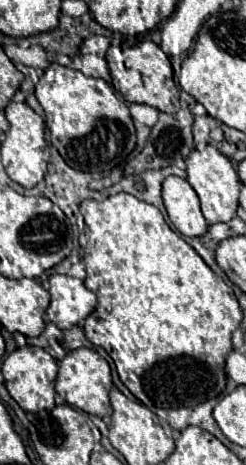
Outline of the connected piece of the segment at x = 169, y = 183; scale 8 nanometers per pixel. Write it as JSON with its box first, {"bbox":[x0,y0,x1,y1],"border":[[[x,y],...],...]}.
{"bbox":[162,175,208,237],"border":[[[170,175],[162,183],[162,199],[174,227],[186,237],[200,237],[206,233],[208,223],[200,211],[198,195],[182,177]]]}

